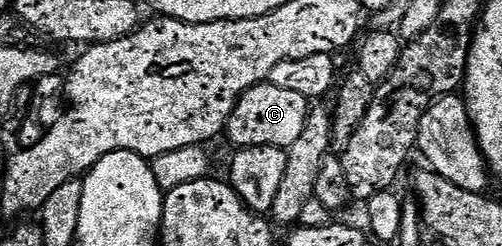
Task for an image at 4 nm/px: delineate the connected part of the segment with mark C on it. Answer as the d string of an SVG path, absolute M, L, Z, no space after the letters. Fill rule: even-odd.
M262 83L251 87L235 103L235 111L231 111L227 126L227 138L237 149L247 147L279 147L286 151L299 139L303 127L307 127L307 119L311 108L310 98L298 95L296 91L287 91L287 87L275 87Z

